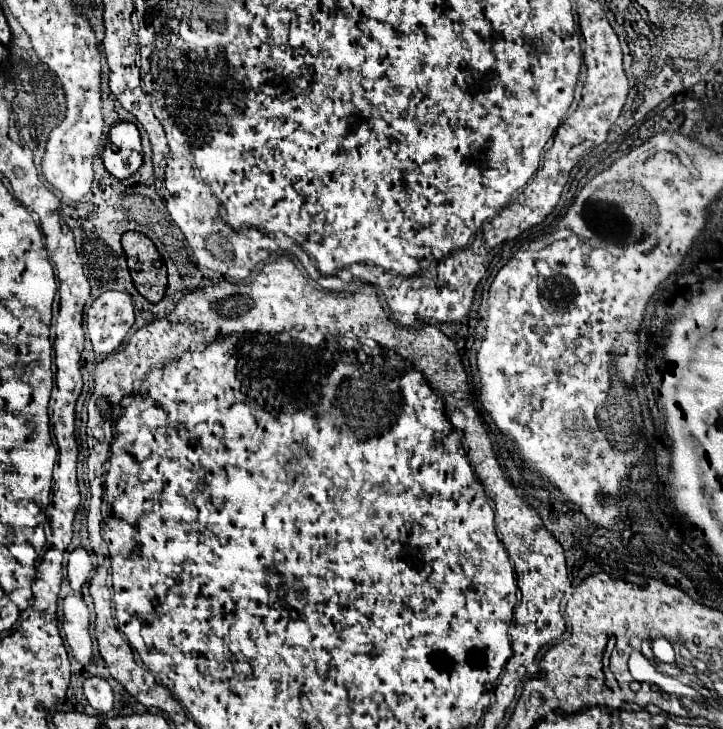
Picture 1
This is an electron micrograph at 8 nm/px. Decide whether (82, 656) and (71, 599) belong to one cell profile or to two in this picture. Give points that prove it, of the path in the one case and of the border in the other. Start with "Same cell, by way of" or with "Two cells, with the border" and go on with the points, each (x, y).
Same cell, by way of (77, 628)

